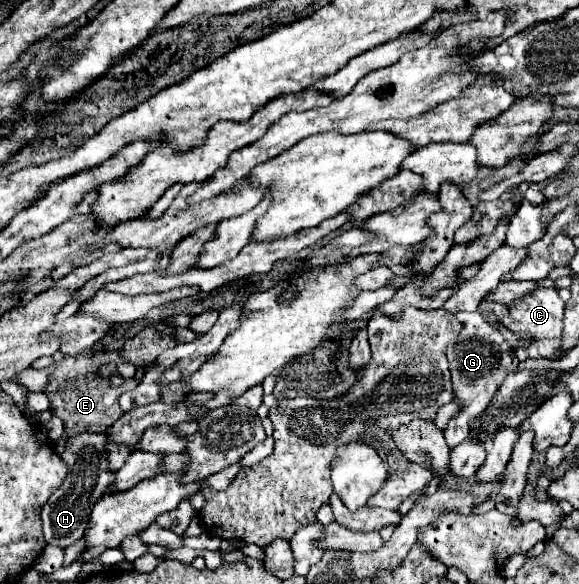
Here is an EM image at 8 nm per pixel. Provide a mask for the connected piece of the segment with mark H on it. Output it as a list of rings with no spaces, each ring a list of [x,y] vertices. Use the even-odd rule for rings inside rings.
[[[78,433],[74,437],[68,437],[64,453],[60,455],[60,459],[68,467],[68,477],[64,479],[60,489],[56,489],[50,495],[40,513],[44,539],[48,545],[58,545],[64,549],[76,543],[88,527],[88,519],[96,501],[112,493],[110,487],[114,485],[116,471],[108,467],[108,451],[106,451],[108,443],[110,441],[106,433]]]

